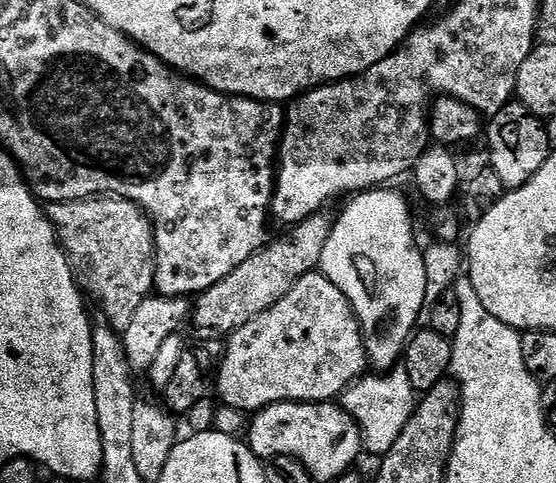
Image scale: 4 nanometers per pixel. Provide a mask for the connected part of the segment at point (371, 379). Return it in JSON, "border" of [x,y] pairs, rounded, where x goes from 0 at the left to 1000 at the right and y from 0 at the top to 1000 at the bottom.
{"border":[[[725,756],[705,760],[691,772],[664,772],[629,797],[610,822],[612,841],[649,882],[653,925],[673,946],[694,942],[718,913],[718,896],[739,872],[739,855],[750,845],[754,812],[739,793],[739,778]]]}

